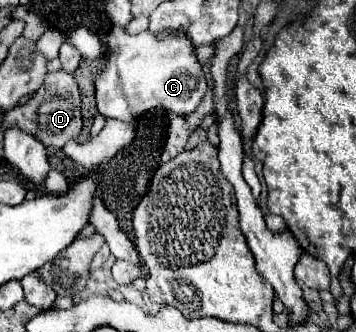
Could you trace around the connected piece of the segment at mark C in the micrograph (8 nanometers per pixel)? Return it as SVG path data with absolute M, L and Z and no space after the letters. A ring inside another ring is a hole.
M115 26L107 34L105 62L105 68L95 78L97 114L105 118L131 122L151 108L165 108L169 112L177 112L177 116L187 116L199 106L207 90L205 72L195 60L193 44L183 32L159 36L141 32L137 36L129 36L121 26Z

